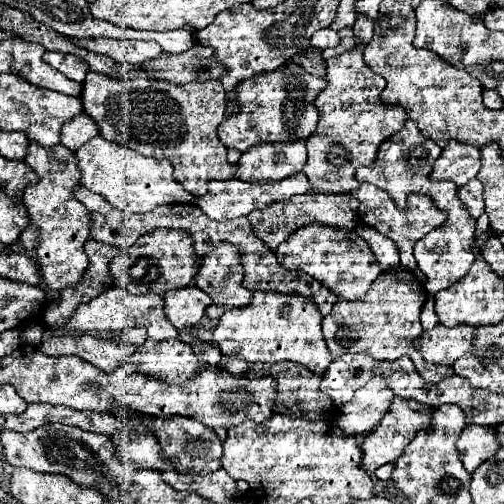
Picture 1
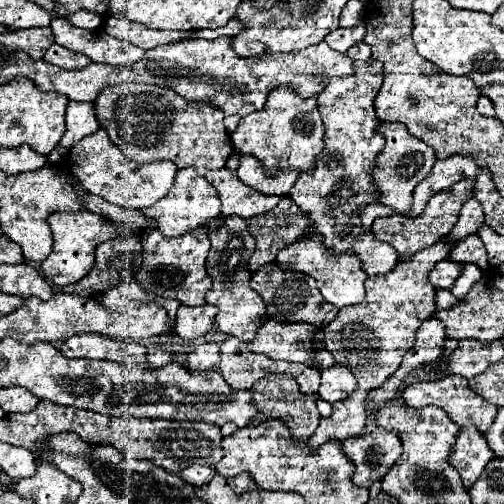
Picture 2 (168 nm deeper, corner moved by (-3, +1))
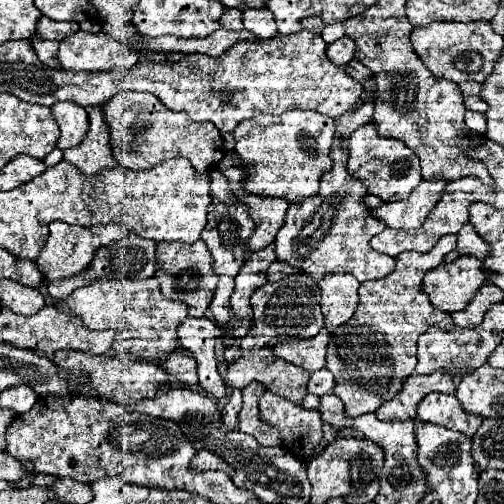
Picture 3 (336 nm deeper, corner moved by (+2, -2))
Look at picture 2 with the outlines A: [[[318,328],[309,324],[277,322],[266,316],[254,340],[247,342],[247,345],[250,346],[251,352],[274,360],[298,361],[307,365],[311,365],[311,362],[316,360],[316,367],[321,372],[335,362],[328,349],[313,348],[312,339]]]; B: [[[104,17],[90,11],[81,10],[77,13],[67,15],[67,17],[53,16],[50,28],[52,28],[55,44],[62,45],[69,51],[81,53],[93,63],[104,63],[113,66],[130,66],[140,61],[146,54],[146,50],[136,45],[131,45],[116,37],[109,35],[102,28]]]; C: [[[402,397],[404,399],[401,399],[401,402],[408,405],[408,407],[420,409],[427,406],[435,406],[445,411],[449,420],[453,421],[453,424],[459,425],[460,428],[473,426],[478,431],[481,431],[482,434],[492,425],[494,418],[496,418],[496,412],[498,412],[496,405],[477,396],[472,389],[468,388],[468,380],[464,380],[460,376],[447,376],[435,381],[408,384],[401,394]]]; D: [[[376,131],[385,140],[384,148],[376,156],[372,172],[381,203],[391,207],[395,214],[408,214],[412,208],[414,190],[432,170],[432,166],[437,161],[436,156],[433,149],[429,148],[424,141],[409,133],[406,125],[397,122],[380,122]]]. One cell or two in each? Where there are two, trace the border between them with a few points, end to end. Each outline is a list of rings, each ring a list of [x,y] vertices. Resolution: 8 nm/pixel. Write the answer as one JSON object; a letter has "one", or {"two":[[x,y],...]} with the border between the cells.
{"A":"one","B":{"two":[[67,17],[72,23],[82,28],[101,27]]},"C":"one","D":"one"}

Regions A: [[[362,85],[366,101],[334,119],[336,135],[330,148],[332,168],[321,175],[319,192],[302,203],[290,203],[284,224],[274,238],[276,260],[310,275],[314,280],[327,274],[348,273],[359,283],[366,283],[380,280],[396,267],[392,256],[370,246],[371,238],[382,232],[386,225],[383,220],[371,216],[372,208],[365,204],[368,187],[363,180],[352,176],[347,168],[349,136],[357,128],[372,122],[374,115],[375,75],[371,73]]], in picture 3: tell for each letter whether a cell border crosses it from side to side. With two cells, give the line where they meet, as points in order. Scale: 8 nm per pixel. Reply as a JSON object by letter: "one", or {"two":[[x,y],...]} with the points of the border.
{"A":"one"}

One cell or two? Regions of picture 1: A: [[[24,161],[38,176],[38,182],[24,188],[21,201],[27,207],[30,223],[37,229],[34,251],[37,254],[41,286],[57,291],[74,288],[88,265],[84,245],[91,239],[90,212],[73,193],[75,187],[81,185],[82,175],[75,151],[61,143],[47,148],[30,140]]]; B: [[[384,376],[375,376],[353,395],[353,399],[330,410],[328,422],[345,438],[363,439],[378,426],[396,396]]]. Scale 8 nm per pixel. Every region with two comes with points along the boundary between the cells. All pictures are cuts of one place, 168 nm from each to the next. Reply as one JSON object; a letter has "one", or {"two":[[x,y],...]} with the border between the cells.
{"A":"one","B":"one"}

